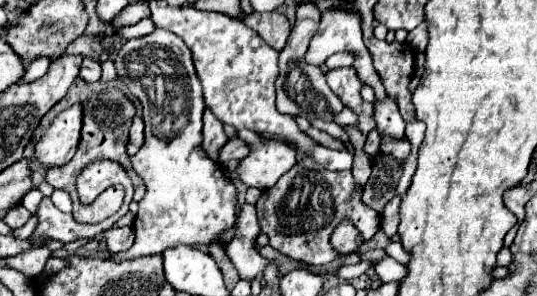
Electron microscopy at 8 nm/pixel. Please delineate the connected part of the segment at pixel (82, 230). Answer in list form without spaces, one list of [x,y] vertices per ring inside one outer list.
[[[131,194],[125,196],[125,202],[119,208],[119,212],[109,216],[107,220],[103,220],[99,224],[77,224],[77,222],[73,222],[71,214],[57,210],[49,198],[43,198],[39,208],[37,208],[37,220],[39,222],[37,222],[35,230],[41,238],[61,240],[61,242],[73,242],[79,238],[93,238],[93,236],[109,230],[113,226],[113,222],[117,222],[123,214],[127,214],[129,204],[131,204]]]

